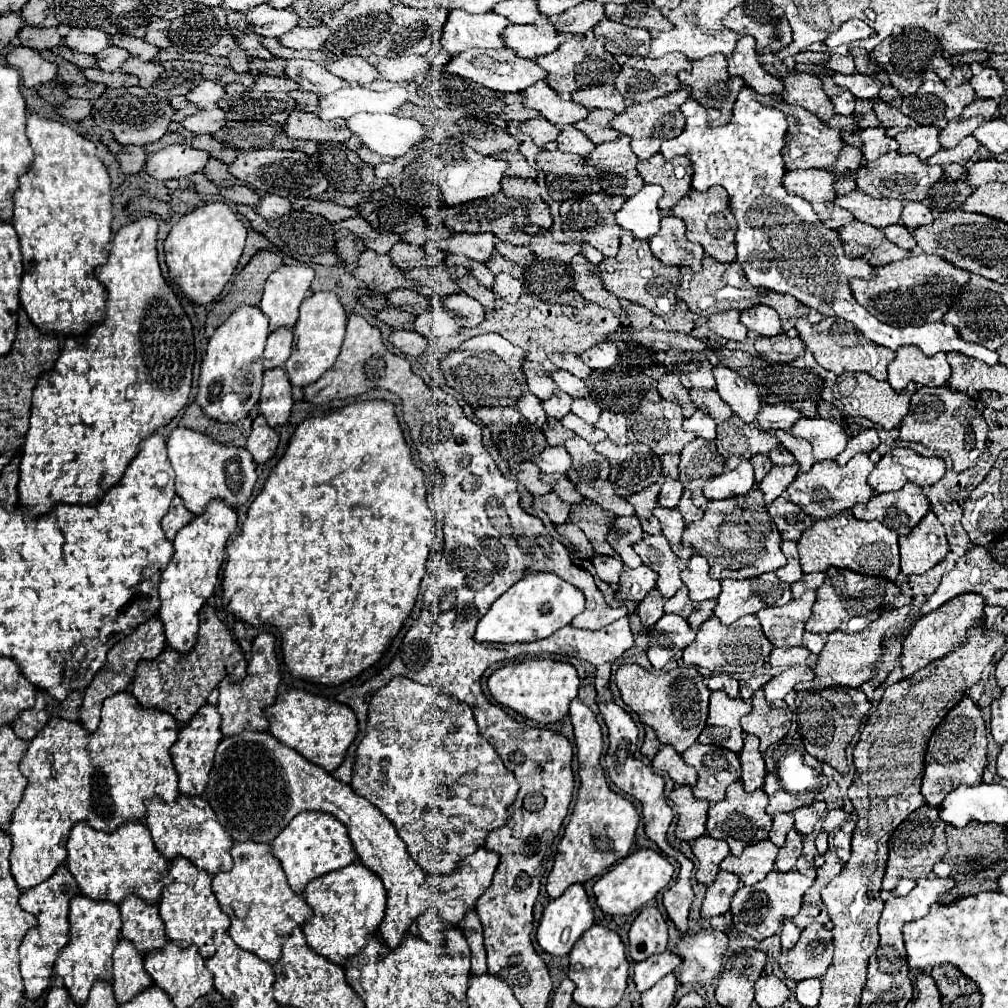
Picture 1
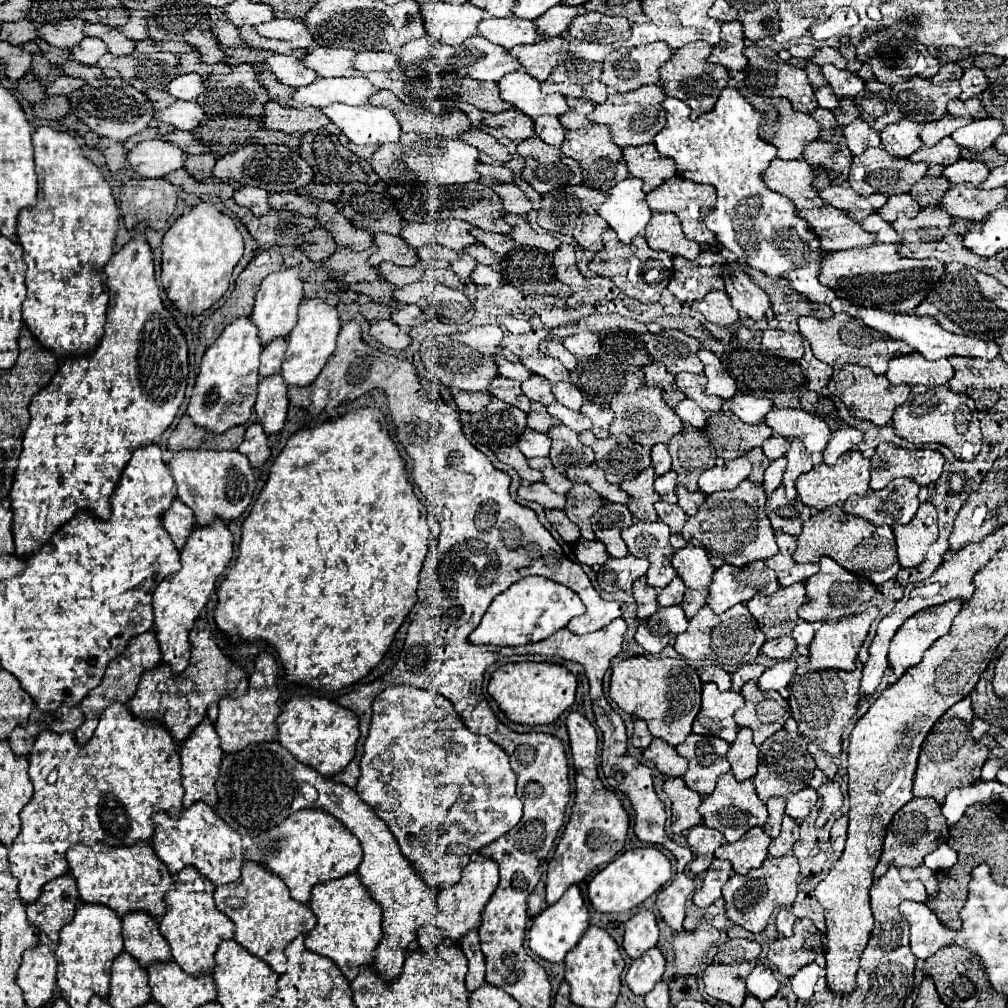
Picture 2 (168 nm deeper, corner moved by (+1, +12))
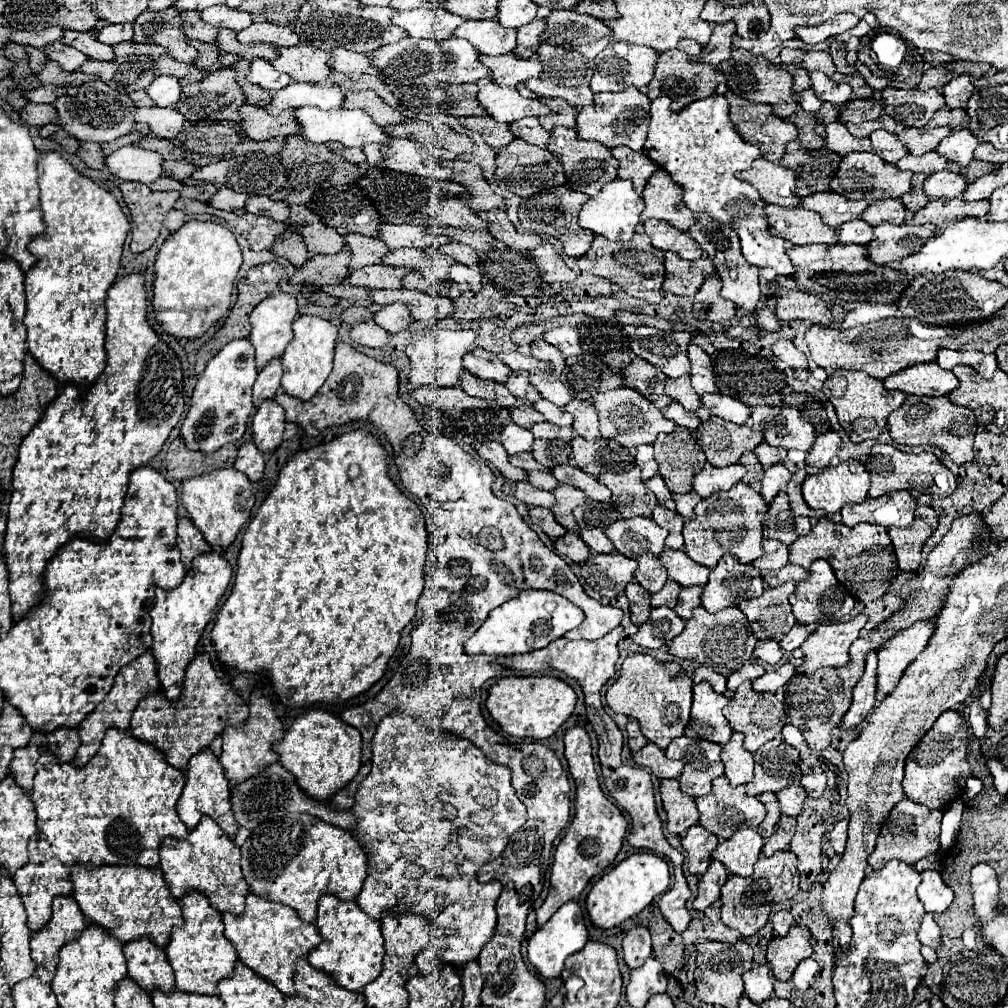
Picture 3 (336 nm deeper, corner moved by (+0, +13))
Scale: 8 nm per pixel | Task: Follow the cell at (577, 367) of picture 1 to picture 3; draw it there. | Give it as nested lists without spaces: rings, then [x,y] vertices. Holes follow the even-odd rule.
[[[535,340],[531,342],[531,354],[543,362],[549,362],[553,372],[561,372],[563,370],[563,364],[565,364],[565,356],[551,344],[547,344],[545,340]]]

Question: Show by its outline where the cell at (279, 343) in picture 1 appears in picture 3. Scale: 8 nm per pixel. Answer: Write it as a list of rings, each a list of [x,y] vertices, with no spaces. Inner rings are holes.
[[[279,358],[271,360],[271,364],[267,364],[267,368],[263,368],[259,372],[259,378],[253,386],[253,404],[255,404],[255,408],[259,408],[259,404],[263,404],[265,400],[269,400],[277,394],[281,374],[283,374],[283,368],[281,368]]]

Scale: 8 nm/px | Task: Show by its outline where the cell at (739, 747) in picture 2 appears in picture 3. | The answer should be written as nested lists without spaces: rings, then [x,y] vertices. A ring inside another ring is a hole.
[[[733,732],[731,740],[721,750],[721,762],[725,766],[725,776],[733,786],[753,780],[753,754],[743,748],[743,734]]]

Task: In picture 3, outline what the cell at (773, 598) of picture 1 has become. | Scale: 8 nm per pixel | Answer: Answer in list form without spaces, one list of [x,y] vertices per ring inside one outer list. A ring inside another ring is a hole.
[[[725,554],[709,574],[709,582],[701,594],[701,606],[715,614],[727,606],[737,606],[741,600],[755,598],[761,592],[761,572],[753,564],[739,564],[735,556]]]

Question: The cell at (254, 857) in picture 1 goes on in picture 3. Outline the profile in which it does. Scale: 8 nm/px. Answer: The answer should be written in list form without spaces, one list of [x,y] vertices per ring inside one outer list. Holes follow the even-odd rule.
[[[255,894],[247,896],[245,902],[245,914],[243,916],[223,916],[225,924],[225,938],[237,948],[239,960],[249,966],[255,974],[259,974],[263,980],[277,986],[277,990],[285,996],[295,996],[293,986],[293,974],[295,966],[301,958],[305,958],[311,950],[315,950],[321,944],[321,936],[315,928],[315,924],[307,924],[291,912],[291,908],[263,900]]]

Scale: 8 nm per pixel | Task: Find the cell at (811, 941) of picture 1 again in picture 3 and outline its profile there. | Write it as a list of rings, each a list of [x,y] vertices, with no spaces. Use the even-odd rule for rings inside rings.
[[[795,924],[795,926],[789,928],[787,936],[783,936],[783,938],[773,938],[773,940],[769,942],[769,946],[767,946],[767,962],[771,964],[773,976],[775,976],[777,980],[787,982],[787,980],[793,976],[793,970],[797,968],[797,964],[813,954],[813,948],[811,948],[809,938],[811,938],[809,930],[803,928],[803,926],[797,926],[797,924]]]

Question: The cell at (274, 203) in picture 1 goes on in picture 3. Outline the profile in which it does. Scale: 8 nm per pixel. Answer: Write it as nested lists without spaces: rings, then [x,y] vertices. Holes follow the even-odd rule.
[[[219,188],[219,192],[215,192],[207,204],[211,208],[219,208],[219,210],[229,210],[229,212],[235,212],[239,208],[243,208],[245,200],[249,196],[247,194],[239,194],[239,192],[231,192],[229,188]]]

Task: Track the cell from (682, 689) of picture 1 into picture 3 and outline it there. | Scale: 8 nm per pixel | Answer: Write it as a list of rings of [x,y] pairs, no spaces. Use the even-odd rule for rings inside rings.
[[[629,654],[623,662],[621,676],[607,690],[605,700],[613,712],[635,718],[641,726],[643,736],[665,750],[673,738],[683,736],[683,730],[689,722],[691,688],[693,680],[677,662],[661,664],[649,654]]]

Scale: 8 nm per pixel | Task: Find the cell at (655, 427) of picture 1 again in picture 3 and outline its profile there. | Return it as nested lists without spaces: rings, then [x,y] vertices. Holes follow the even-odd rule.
[[[617,388],[607,394],[595,394],[591,398],[591,404],[595,406],[599,414],[599,432],[603,438],[611,438],[619,442],[625,448],[635,448],[641,444],[653,444],[657,434],[661,432],[673,432],[675,422],[667,420],[661,410],[657,410],[647,398],[639,396],[639,392],[631,388]]]

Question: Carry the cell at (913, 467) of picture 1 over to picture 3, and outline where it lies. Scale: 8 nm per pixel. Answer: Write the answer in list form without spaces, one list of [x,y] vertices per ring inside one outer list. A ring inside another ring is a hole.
[[[875,444],[869,452],[869,458],[865,462],[865,470],[871,476],[871,488],[869,496],[879,498],[887,492],[895,490],[909,490],[913,498],[919,498],[921,494],[937,494],[937,496],[951,496],[955,490],[955,476],[949,468],[945,468],[935,454],[921,452],[921,454],[905,454],[889,444]]]

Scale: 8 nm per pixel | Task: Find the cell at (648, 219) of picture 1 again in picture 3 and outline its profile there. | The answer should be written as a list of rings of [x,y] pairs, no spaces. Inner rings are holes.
[[[613,180],[613,182],[607,182],[599,190],[599,194],[591,196],[583,204],[577,220],[581,228],[591,230],[593,234],[605,236],[607,240],[631,240],[631,236],[635,234],[635,226],[639,224],[643,206],[645,206],[643,198],[633,190],[633,184],[629,180]]]

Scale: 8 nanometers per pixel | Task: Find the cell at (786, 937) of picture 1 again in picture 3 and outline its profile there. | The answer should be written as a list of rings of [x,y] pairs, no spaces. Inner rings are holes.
[[[781,910],[781,912],[777,912],[777,914],[771,918],[771,922],[773,922],[775,936],[787,936],[787,930],[789,930],[791,924],[793,924],[793,916],[791,916],[787,910]]]

